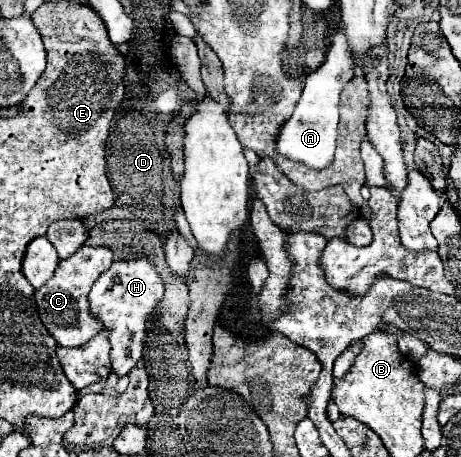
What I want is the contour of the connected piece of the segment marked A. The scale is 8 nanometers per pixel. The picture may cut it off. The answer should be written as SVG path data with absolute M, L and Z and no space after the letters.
M338 28L332 46L326 54L324 64L314 70L308 76L306 88L302 92L300 102L296 104L296 110L292 118L280 128L280 136L276 140L276 150L292 160L300 160L310 168L322 170L326 168L334 158L336 148L336 126L338 126L338 102L342 88L354 78L356 70L352 70L352 54L348 54L348 42Z

